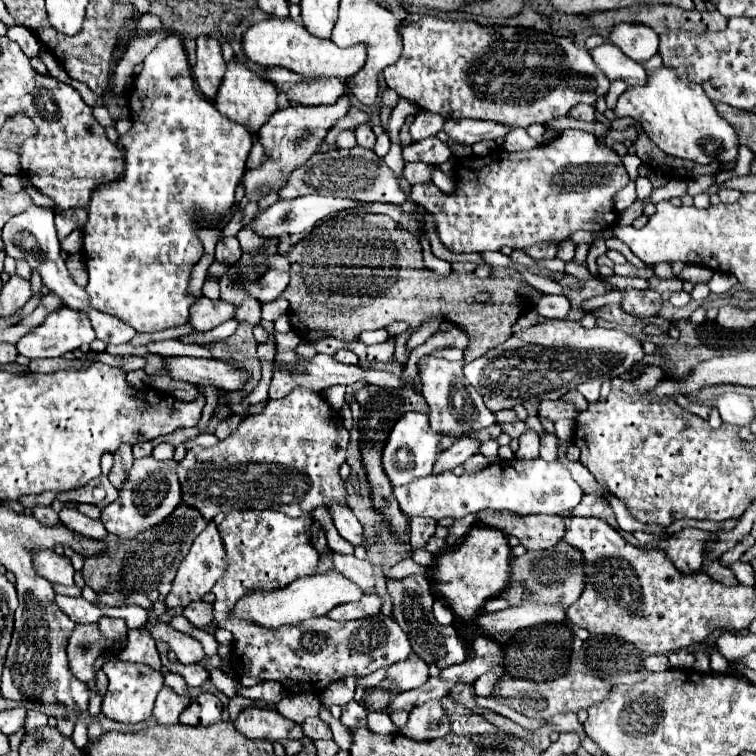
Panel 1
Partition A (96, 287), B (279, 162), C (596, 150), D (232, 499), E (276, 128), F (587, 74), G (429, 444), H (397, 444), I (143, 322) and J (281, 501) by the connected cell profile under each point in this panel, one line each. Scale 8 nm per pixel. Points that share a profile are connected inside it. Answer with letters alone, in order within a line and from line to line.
A I
B E
C
D J
F
G H

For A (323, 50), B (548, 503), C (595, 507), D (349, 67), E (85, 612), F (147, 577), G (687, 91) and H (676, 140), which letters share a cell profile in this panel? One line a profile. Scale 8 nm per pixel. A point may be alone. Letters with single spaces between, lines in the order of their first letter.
A D
B
C
E
F
G H

